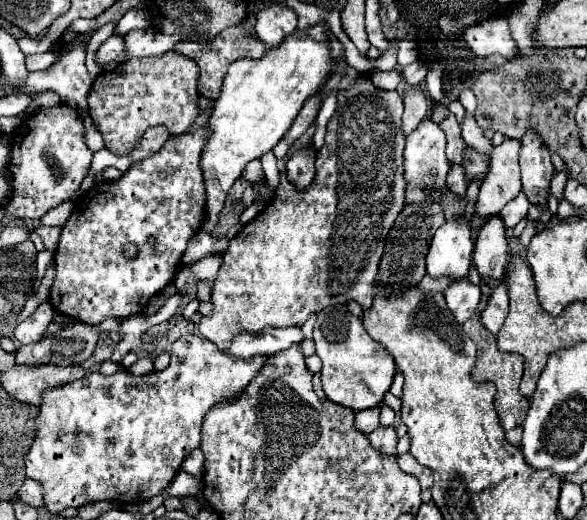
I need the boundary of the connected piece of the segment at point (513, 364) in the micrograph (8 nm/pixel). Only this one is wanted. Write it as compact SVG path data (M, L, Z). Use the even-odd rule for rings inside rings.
M471 317L469 321L463 323L463 331L477 343L477 363L473 367L473 381L493 381L497 387L497 395L495 395L495 411L499 413L501 425L505 429L505 437L511 445L521 447L521 435L523 435L523 423L525 423L525 415L529 409L529 399L521 397L519 393L519 383L523 377L523 359L515 353L501 353L497 349L497 341L495 337L481 325L479 317Z

